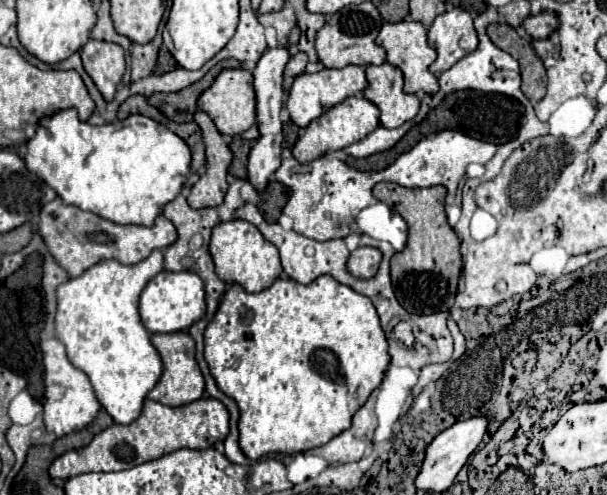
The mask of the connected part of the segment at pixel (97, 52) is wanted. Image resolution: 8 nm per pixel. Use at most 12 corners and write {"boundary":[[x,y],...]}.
{"boundary":[[89,39],[83,67],[105,99],[113,99],[125,73],[117,43]]}

